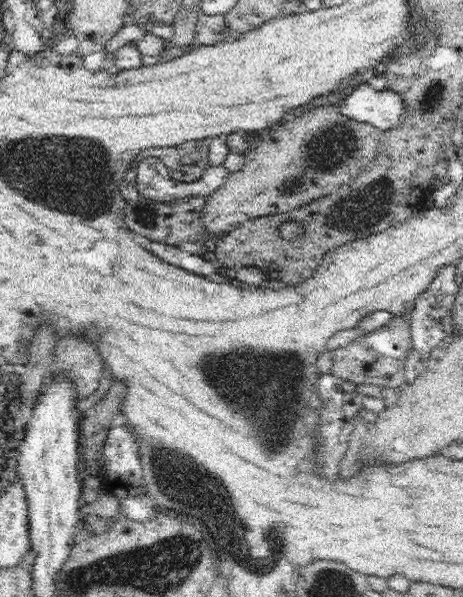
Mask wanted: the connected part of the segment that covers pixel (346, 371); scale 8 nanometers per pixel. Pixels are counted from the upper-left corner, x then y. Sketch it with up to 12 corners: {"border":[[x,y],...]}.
{"border":[[410,320],[333,351],[331,373],[355,385],[404,380]]}

